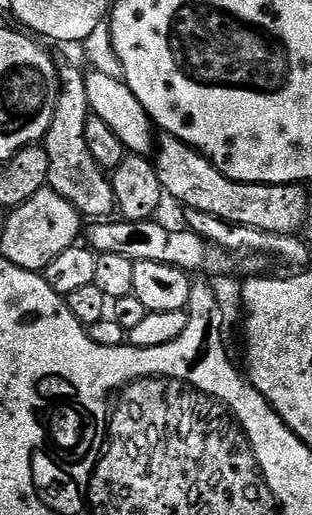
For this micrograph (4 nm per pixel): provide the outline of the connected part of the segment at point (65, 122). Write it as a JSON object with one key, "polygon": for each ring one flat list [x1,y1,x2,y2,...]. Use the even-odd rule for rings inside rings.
{"polygon":[[63,65,58,72,58,95,52,112,52,124,44,139,48,152,48,186,64,196,64,200,76,207,79,214,90,220,102,220,115,213,114,189,107,171,96,164,96,160,92,160,92,152,88,152,84,128,90,117,86,74,74,66]]}

